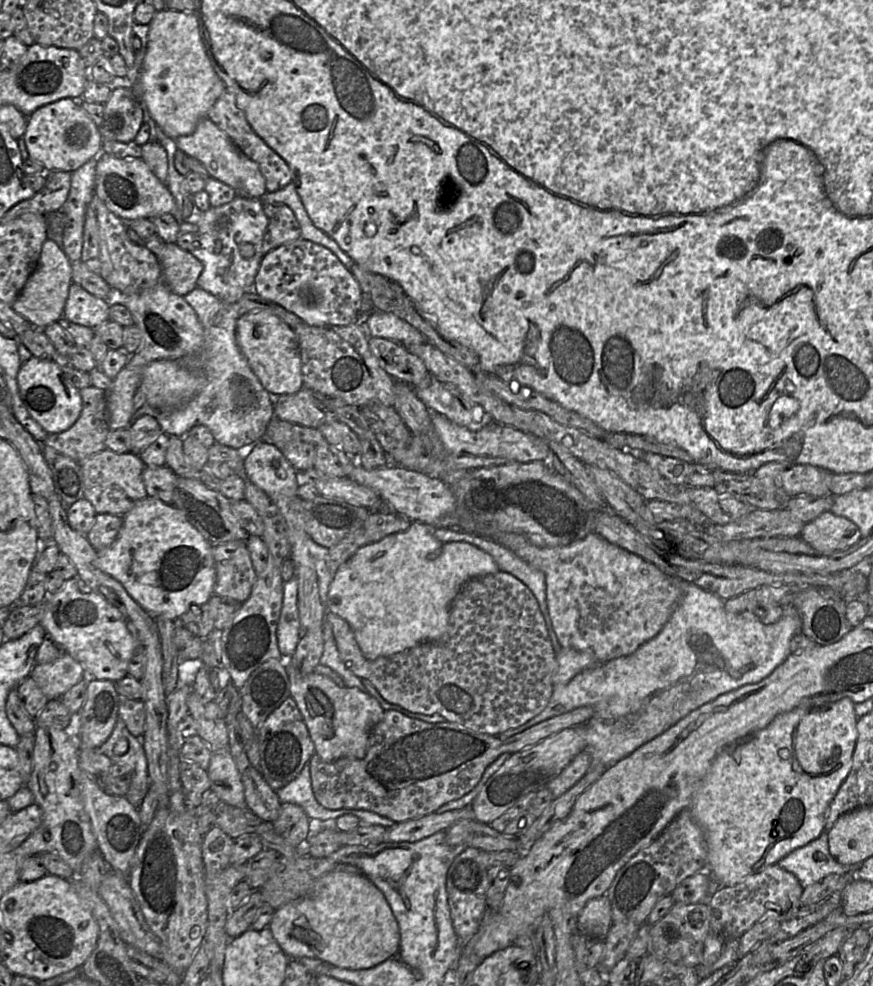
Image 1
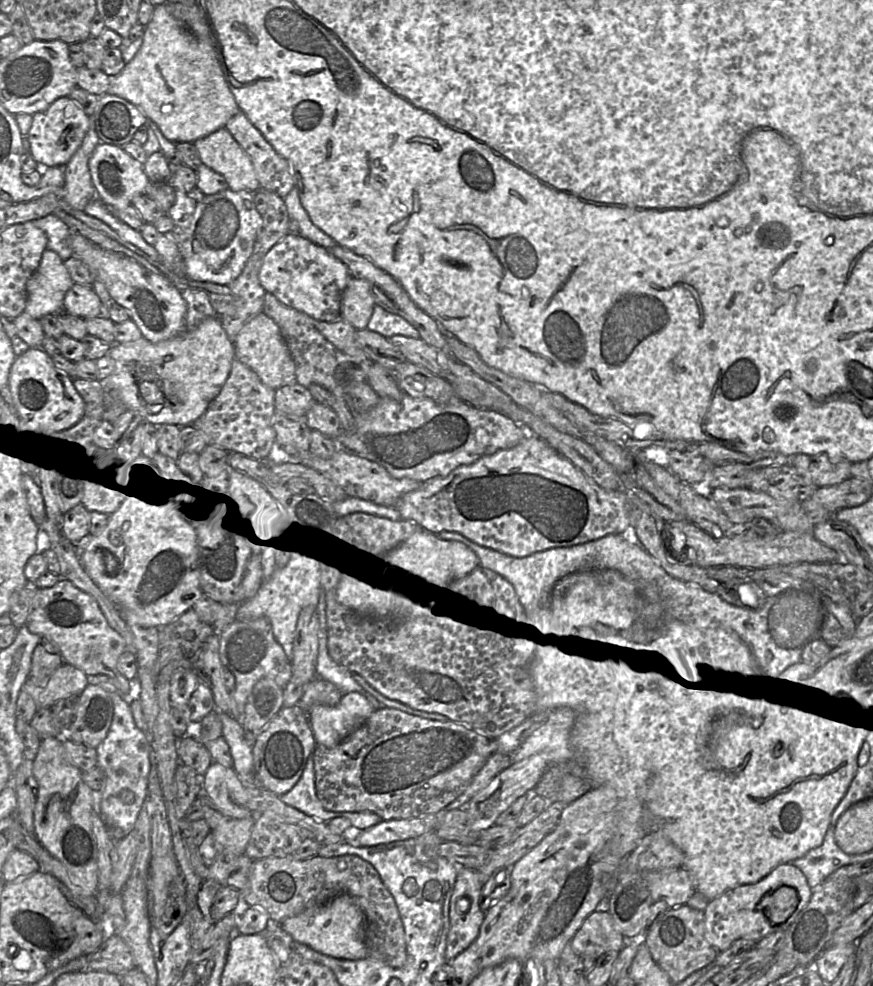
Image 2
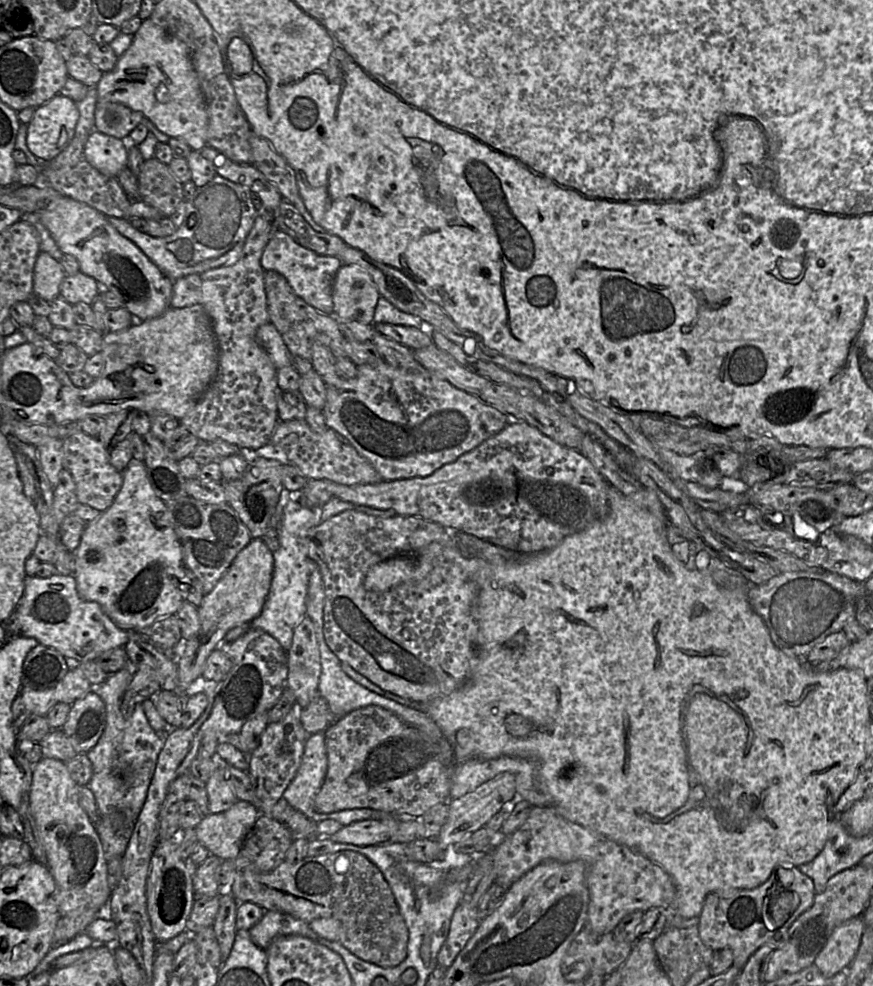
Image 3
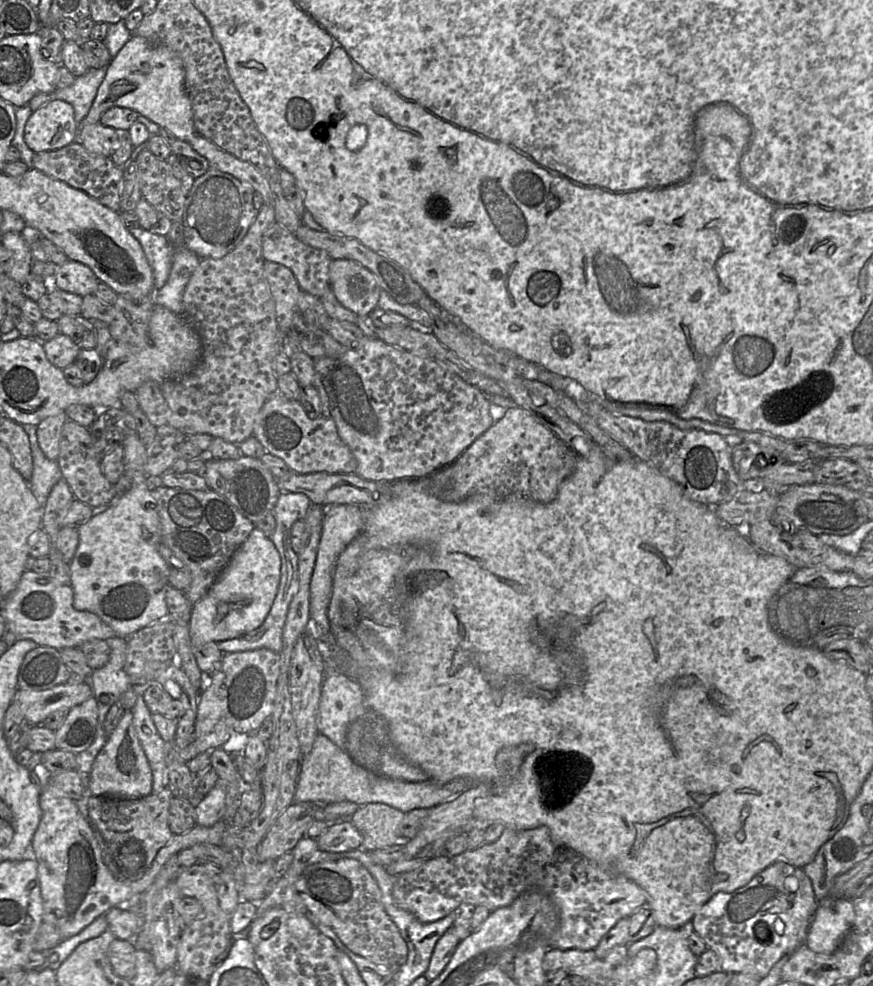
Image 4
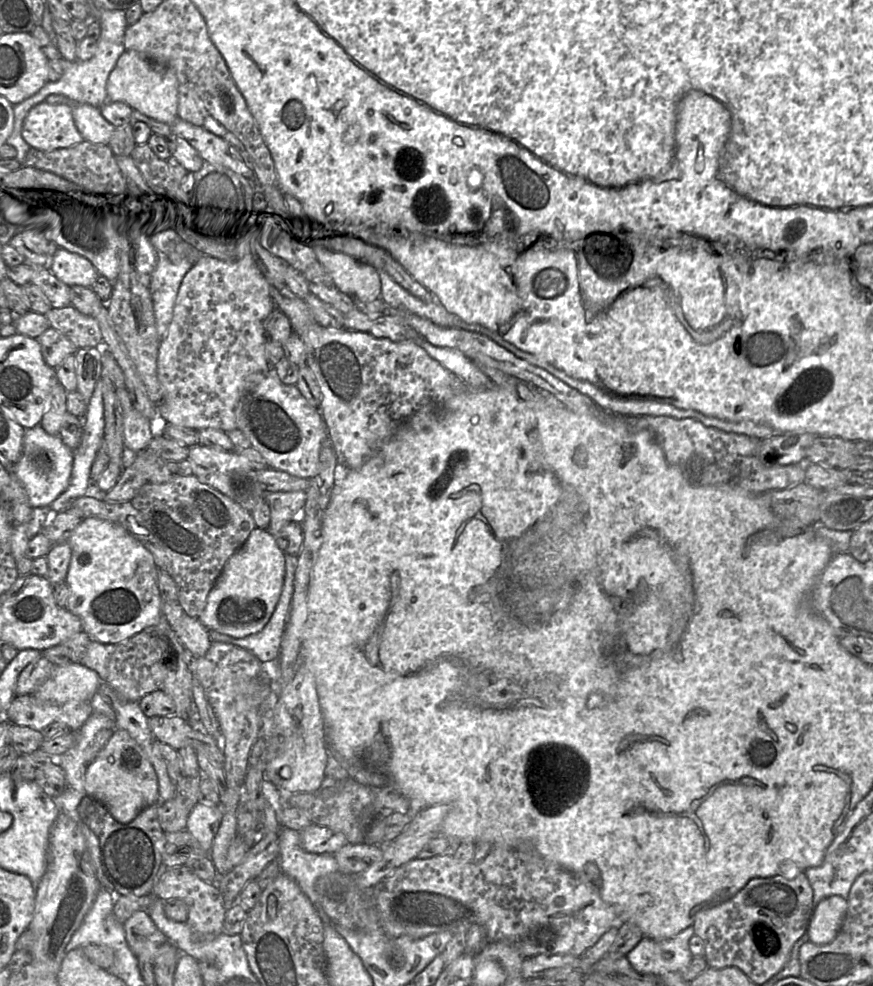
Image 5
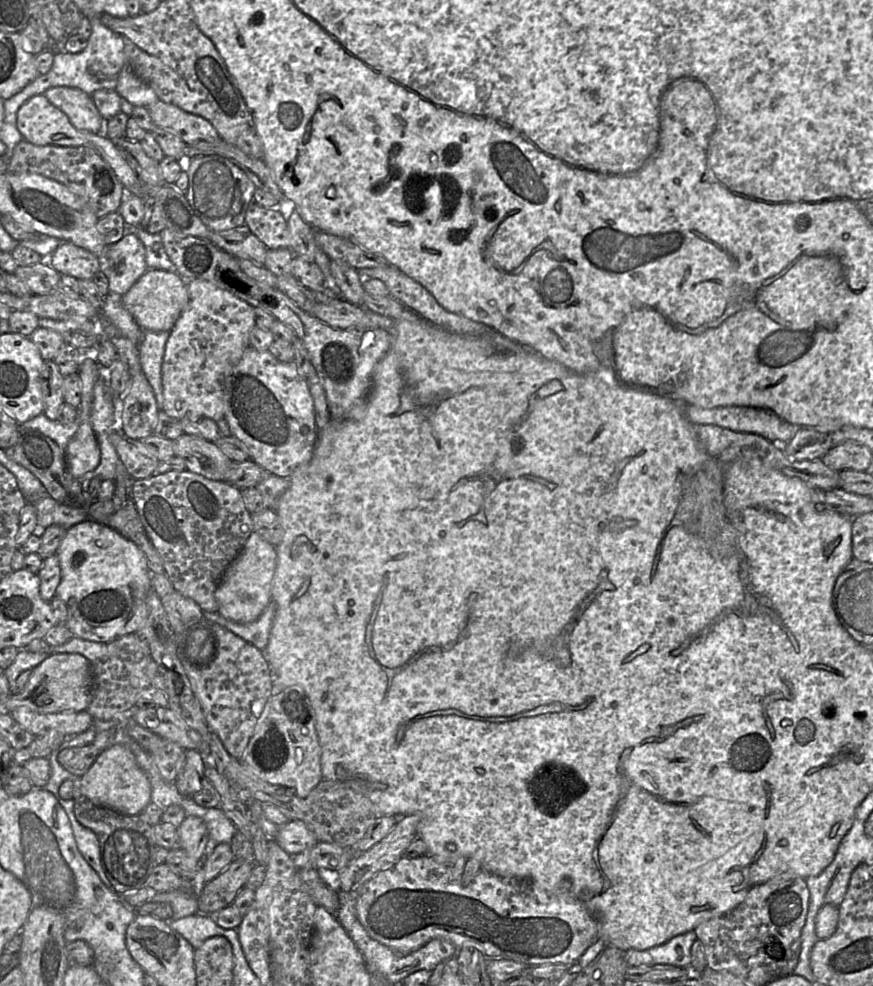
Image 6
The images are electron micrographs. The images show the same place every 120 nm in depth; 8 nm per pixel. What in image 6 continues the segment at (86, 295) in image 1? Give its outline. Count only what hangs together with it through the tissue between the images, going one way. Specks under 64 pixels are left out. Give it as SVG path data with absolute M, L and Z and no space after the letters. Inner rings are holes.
M62 241L46 260L60 274L92 280L100 271L99 257L71 242Z

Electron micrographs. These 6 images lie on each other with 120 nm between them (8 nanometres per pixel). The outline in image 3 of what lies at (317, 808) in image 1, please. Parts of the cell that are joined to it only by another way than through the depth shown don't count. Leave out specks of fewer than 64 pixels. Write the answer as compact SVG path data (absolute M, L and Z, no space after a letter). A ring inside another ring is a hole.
M324 732L308 735L300 766L282 798L315 823L331 819L315 810L315 797L328 767Z

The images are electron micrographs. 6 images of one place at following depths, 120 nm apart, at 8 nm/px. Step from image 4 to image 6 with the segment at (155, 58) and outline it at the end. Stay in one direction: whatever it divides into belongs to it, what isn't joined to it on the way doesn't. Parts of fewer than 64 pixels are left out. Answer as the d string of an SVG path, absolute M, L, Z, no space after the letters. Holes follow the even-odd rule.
M127 65L119 73L115 91L133 106L148 107L159 100L155 91Z

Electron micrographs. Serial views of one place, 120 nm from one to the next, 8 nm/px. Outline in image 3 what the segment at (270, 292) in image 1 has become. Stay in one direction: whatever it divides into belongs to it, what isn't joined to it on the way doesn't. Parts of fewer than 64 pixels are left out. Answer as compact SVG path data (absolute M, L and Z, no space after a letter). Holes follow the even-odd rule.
M278 230L266 245L262 256L263 269L274 270L285 277L294 293L323 314L333 314L333 283L342 262L337 256L324 256L305 248L289 235Z

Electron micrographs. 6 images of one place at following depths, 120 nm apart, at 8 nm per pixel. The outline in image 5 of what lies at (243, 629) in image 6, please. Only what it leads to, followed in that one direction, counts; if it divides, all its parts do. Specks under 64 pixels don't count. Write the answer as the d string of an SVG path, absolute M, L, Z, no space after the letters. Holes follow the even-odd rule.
M284 554L284 557L284 584L274 612L263 629L243 638L234 638L208 629L212 641L230 643L244 648L255 655L262 663L278 659L282 635L291 609L295 571L298 560L297 556L291 554Z

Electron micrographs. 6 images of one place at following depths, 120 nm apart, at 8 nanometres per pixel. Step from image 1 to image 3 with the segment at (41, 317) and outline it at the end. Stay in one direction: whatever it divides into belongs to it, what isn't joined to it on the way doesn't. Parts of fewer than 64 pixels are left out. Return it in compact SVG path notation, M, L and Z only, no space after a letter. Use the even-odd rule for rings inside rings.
M46 252L39 253L33 275L33 293L46 301L60 296L60 285L66 273L56 259Z

